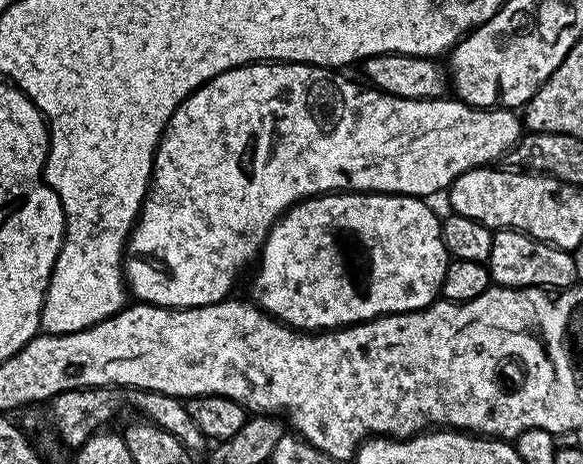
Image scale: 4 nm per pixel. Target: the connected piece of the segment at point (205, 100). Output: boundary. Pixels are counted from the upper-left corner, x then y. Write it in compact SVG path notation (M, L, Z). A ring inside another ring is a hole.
M259 63L257 65L241 65L235 69L224 71L220 75L216 75L216 79L212 79L208 83L204 83L193 93L188 95L180 104L178 110L170 115L170 121L166 125L166 129L162 132L162 140L158 143L158 150L154 152L154 171L150 175L150 187L146 190L146 197L142 200L142 210L138 212L138 219L134 223L134 228L130 230L130 240L128 242L128 252L124 257L124 280L128 286L129 292L134 293L139 302L148 305L159 305L165 309L195 309L201 305L215 305L218 301L227 300L231 296L230 288L234 285L234 280L238 277L238 272L249 263L253 262L255 258L262 252L262 244L266 241L267 235L270 233L270 228L278 222L279 217L285 215L292 206L298 204L299 201L305 201L308 197L320 197L323 193L336 193L345 191L347 193L392 193L404 197L417 197L419 199L430 199L433 193L449 190L450 184L454 182L461 173L467 173L469 169L476 169L479 167L490 167L498 161L501 157L505 158L513 149L514 144L519 141L524 133L524 125L520 120L519 114L513 109L503 109L495 107L493 109L477 109L471 105L465 105L463 101L457 99L449 99L445 96L434 98L432 101L425 101L424 99L400 99L396 95L388 95L381 93L380 90L373 87L365 87L361 89L354 81L349 81L345 77L345 72L335 71L332 69L321 69L318 65L292 65L289 63Z

